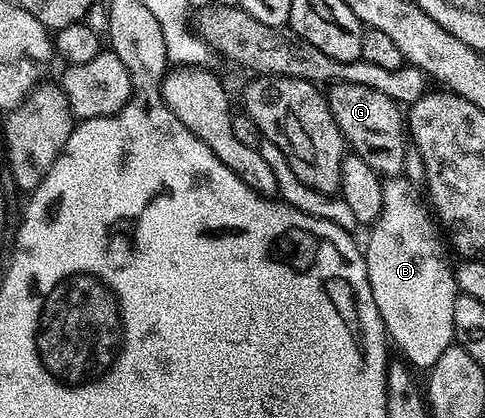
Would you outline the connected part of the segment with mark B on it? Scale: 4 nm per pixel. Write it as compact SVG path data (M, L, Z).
M406 176L383 178L381 216L370 227L371 239L368 240L367 246L365 242L365 257L373 300L377 304L377 312L381 312L383 325L387 327L388 339L393 343L394 349L396 346L404 354L402 357L412 367L430 368L455 341L453 300L457 293L457 287L452 263L447 263L447 254L443 251L444 239L441 237L440 227L421 190L421 195L419 195L419 190L420 187Z

